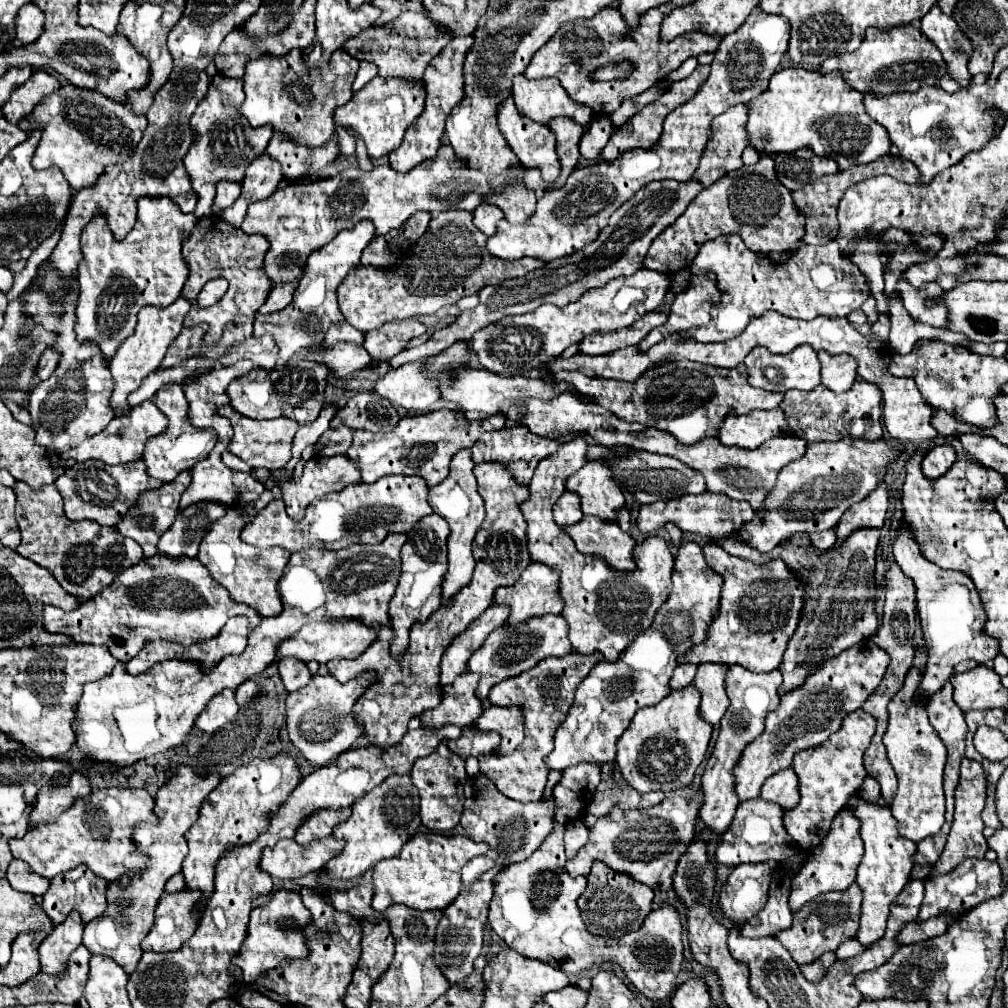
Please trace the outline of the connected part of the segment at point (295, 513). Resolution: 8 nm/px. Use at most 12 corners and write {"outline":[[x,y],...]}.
{"outline":[[313,456],[301,478],[271,480],[281,488],[287,514],[329,492],[361,482],[347,456]]}

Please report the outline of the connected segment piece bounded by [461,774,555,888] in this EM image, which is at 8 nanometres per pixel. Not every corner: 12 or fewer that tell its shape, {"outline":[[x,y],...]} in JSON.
{"outline":[[471,776],[461,826],[489,852],[463,888],[497,862],[521,862],[555,826],[553,798],[515,802]]}

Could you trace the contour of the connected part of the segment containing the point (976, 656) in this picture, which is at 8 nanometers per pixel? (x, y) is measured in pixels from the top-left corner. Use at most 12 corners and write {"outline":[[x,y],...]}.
{"outline":[[901,520],[897,566],[915,582],[929,698],[963,660],[993,660],[969,576],[927,562]]}

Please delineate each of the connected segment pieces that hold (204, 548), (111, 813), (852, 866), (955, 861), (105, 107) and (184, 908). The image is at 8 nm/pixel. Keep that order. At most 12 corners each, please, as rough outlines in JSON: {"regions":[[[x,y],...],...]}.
{"regions":[[[227,508],[199,562],[235,602],[281,614],[277,582],[291,558],[241,540],[241,508]],[[143,788],[93,790],[11,840],[49,880],[85,864],[107,882],[147,862]],[[835,816],[793,876],[791,910],[855,882],[859,818]],[[963,758],[955,820],[933,876],[983,858],[987,774]],[[65,84],[19,122],[73,190],[127,160],[145,116]],[[199,890],[163,894],[145,952],[179,950],[203,914]]]}

